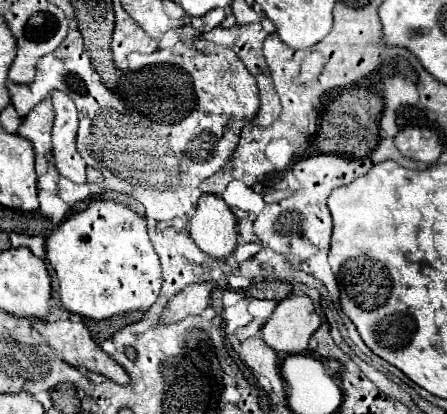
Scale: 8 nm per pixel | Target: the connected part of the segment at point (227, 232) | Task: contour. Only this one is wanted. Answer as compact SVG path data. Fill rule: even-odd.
M216 194L200 196L196 214L190 220L190 238L204 254L216 260L226 260L234 252L234 248L238 246L238 222L232 216L232 212L228 212L228 206L224 204L224 200L220 200L220 196Z

